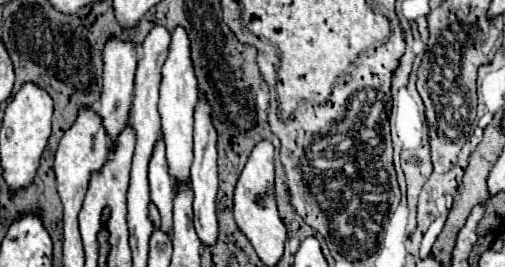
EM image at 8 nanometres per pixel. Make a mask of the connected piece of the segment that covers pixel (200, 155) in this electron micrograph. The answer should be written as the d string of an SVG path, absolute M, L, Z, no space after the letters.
M205 97L199 99L195 107L195 159L191 165L191 189L193 189L193 211L195 211L195 231L201 239L203 247L213 247L217 243L219 227L217 227L217 213L215 213L215 195L217 195L217 133L209 117L209 105Z

